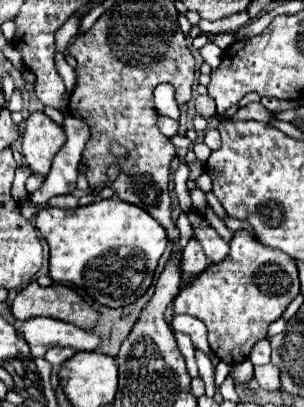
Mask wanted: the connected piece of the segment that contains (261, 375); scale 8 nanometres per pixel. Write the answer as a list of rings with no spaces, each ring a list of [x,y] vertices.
[[[272,363],[256,367],[254,369],[254,379],[262,389],[280,389],[280,377],[278,377],[278,367],[272,367]]]

